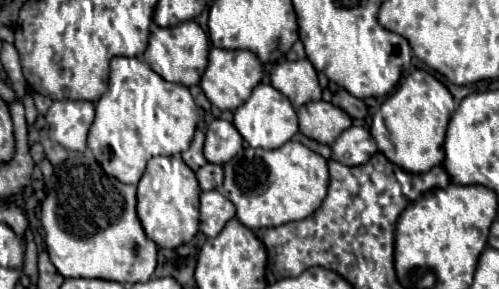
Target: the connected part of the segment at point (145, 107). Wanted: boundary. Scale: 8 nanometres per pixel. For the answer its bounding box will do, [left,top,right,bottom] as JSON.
[89,56,197,184]

